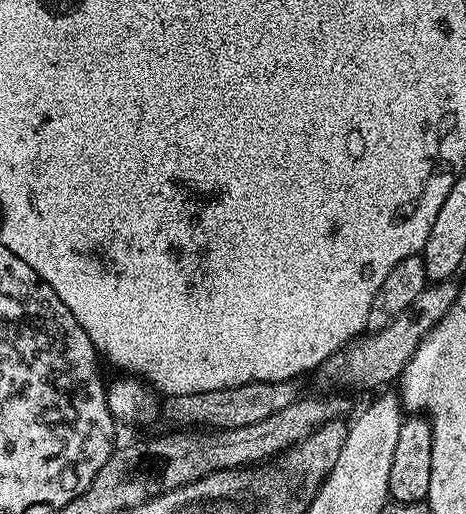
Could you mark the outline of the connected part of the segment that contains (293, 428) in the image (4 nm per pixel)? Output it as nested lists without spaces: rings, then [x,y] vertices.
[[[304,395],[284,407],[283,410],[276,411],[275,414],[268,415],[267,418],[260,419],[259,422],[246,427],[196,431],[198,432],[196,434],[194,431],[159,434],[143,440],[141,444],[146,449],[158,449],[158,445],[162,445],[162,449],[166,449],[166,453],[174,453],[174,461],[170,461],[170,465],[163,467],[161,474],[164,477],[163,486],[165,488],[178,488],[191,481],[197,481],[217,469],[243,468],[259,464],[263,462],[260,460],[266,457],[272,456],[271,458],[273,458],[303,441],[308,435],[319,429],[324,422],[343,418],[347,409],[347,401],[340,395],[330,395],[327,398]]]

